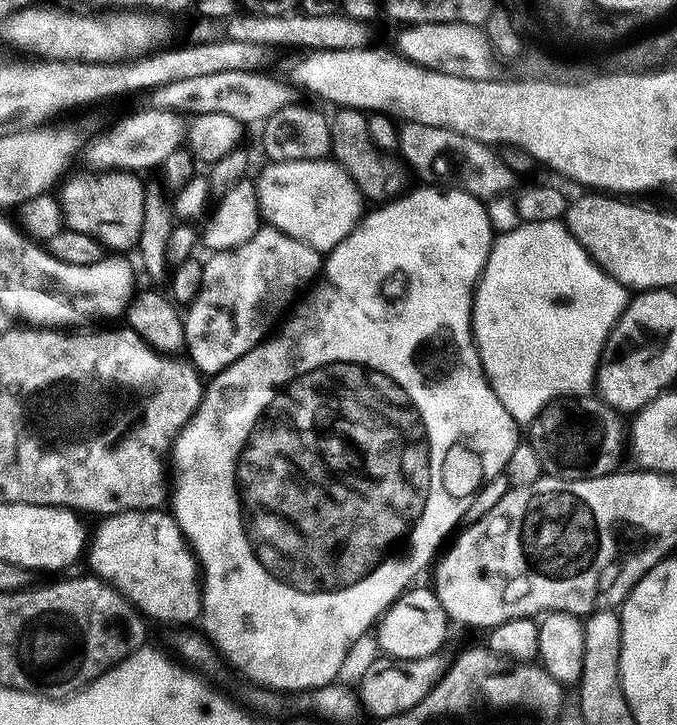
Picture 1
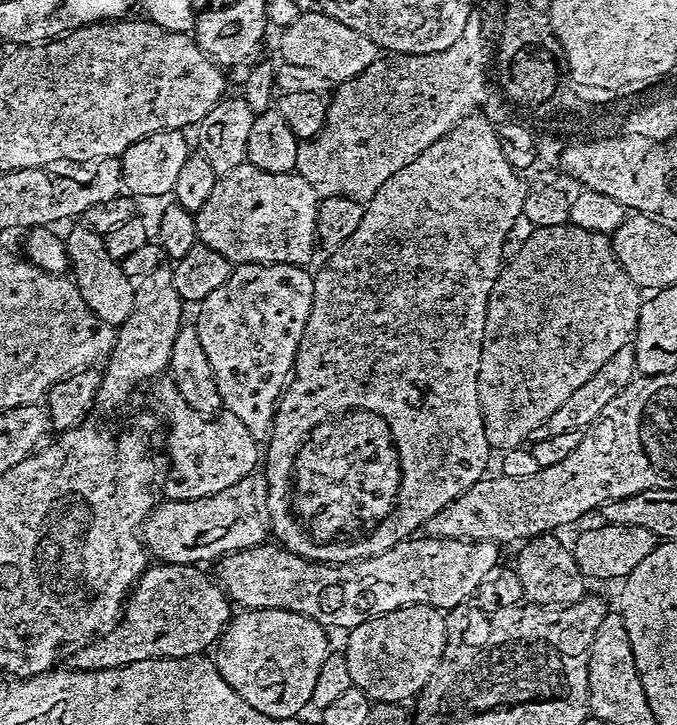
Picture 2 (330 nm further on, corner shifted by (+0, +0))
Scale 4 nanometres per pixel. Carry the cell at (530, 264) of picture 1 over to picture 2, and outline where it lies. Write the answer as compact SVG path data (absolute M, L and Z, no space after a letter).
M571 222L546 226L545 228L537 227L530 232L532 233L525 238L524 245L517 250L516 257L513 260L511 257L501 267L500 277L494 282L494 290L488 299L488 317L486 318L486 330L484 331L482 362L478 374L478 390L480 391L480 405L484 415L488 447L495 451L497 448L497 453L500 454L506 453L512 448L527 445L531 441L533 431L538 429L538 426L542 426L570 398L570 394L573 394L574 390L578 390L580 386L590 381L590 378L593 378L594 374L597 374L598 370L618 350L622 349L622 346L630 343L636 335L636 323L638 322L638 314L642 303L641 289L637 288L636 283L626 274L626 270L622 270L622 266L612 249L612 242L609 237L590 230L582 230Z

